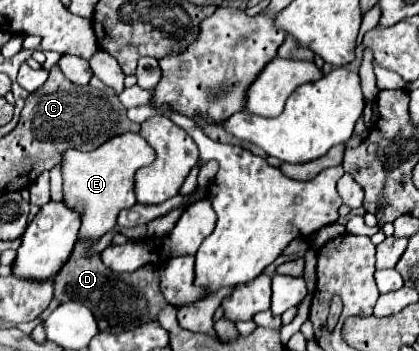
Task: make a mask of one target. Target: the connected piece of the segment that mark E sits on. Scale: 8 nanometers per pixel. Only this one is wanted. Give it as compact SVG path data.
M135 132L119 134L91 152L67 150L63 154L63 190L65 202L81 212L81 236L101 238L115 228L117 214L123 208L131 208L135 198L135 172L155 160L155 150L145 138Z

